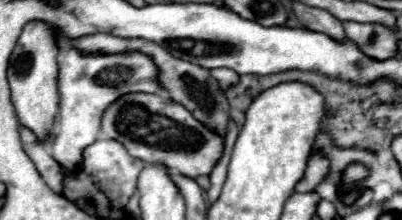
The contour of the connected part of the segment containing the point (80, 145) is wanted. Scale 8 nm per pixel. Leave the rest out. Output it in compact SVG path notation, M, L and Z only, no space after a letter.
M71 48L59 64L59 116L55 122L55 142L51 156L67 170L77 170L83 162L83 150L97 140L101 128L101 112L117 96L129 92L161 92L163 86L157 80L157 66L151 56L143 52L119 52L119 54L83 54Z

